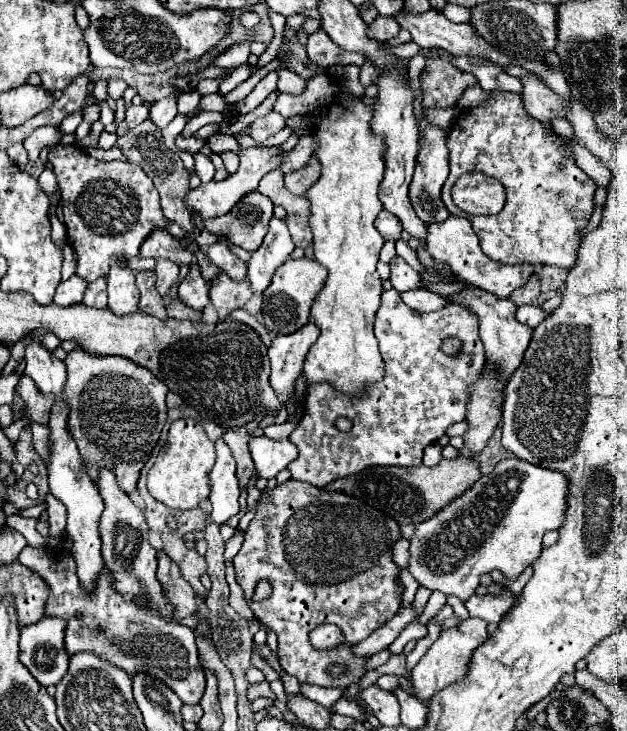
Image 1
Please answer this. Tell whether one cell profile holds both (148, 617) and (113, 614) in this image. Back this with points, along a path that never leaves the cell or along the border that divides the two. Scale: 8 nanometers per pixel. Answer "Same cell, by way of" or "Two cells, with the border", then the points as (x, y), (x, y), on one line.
Same cell, by way of (131, 615)

